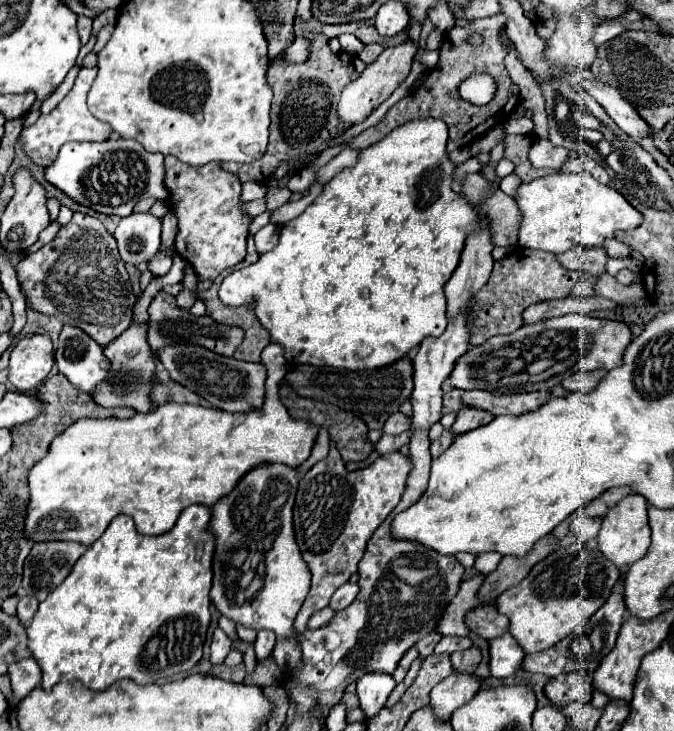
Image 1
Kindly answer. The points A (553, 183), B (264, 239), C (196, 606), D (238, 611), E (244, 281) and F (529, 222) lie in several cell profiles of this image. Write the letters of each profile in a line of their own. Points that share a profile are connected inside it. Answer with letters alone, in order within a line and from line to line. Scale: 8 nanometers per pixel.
A F
B
C
D
E

